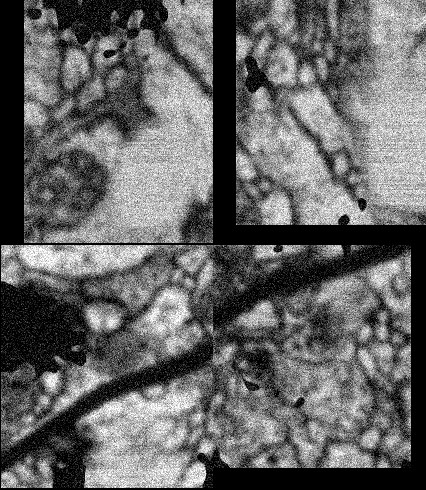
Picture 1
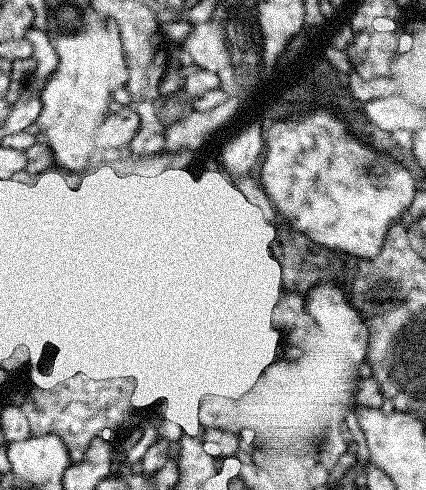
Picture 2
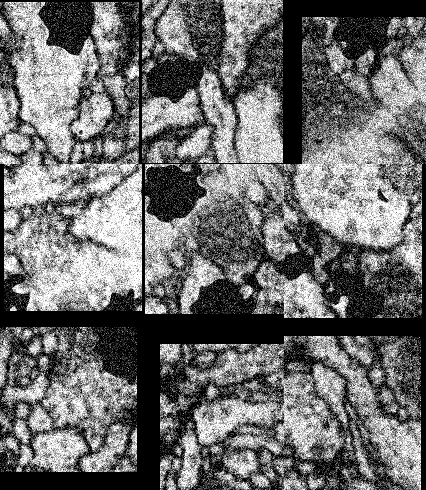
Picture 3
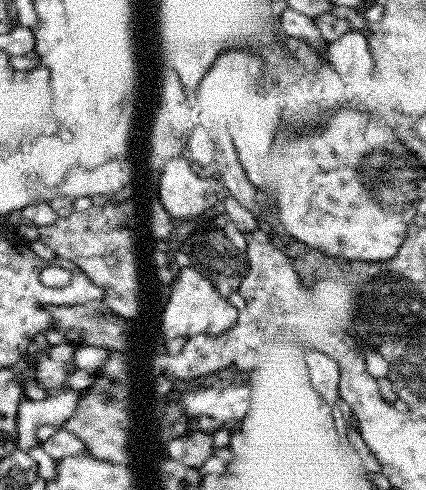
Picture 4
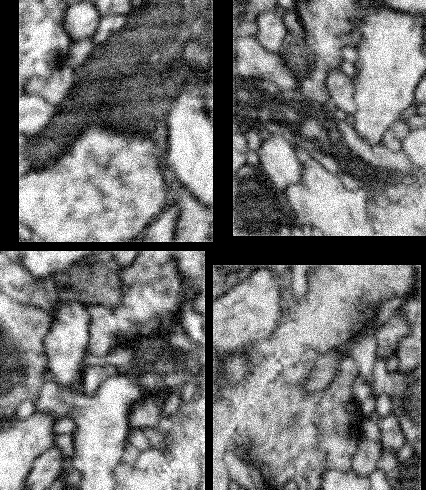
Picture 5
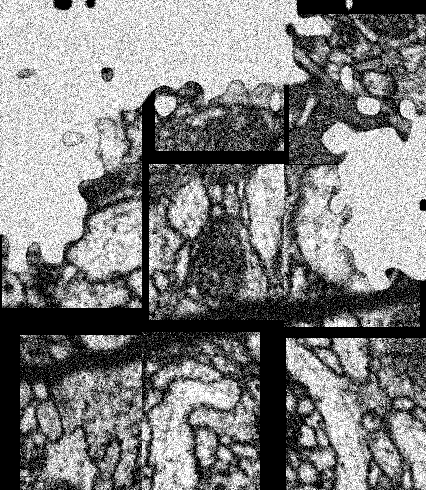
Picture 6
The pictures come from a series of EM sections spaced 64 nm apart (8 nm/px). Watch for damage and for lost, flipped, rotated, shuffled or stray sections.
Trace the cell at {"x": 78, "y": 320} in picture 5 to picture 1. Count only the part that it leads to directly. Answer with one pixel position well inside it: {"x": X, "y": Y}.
{"x": 101, "y": 317}

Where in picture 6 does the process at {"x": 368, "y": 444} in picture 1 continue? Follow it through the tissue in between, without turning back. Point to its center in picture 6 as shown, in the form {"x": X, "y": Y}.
{"x": 49, "y": 418}

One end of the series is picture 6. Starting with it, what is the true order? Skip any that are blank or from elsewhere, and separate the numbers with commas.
6, 5, 2, 3, 4, 1

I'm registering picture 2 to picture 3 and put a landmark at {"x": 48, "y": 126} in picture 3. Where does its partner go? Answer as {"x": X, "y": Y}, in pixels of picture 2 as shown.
{"x": 63, "y": 132}

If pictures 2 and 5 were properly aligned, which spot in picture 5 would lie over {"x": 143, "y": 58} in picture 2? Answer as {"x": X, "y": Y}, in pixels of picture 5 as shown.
{"x": 328, "y": 15}

